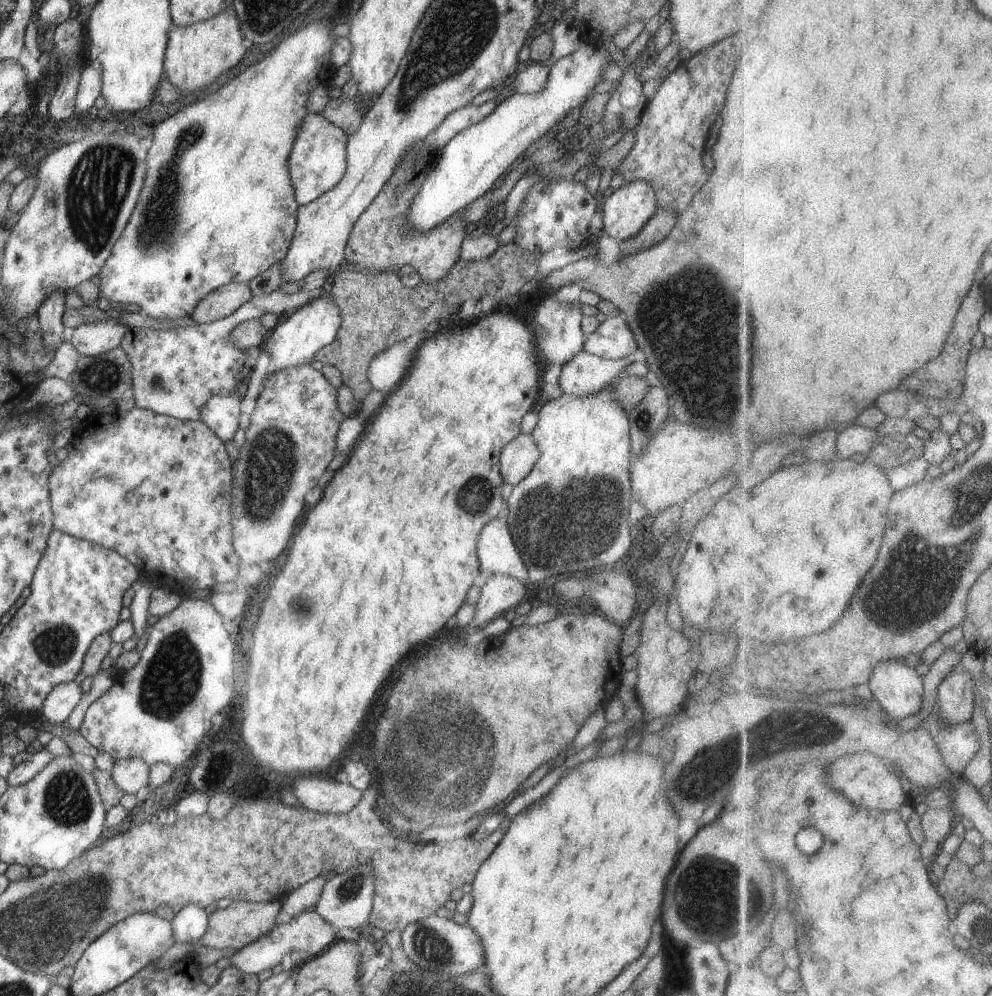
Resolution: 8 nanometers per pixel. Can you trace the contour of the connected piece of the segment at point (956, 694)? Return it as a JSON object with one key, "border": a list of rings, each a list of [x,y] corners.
{"border":[[[959,664],[939,686],[938,707],[946,724],[956,726],[975,718],[976,680]]]}

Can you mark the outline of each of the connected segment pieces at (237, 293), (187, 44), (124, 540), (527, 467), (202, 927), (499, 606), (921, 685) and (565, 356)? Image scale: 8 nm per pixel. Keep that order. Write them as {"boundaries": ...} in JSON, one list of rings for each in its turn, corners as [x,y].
{"boundaries":[[[[233,282],[207,294],[192,310],[190,318],[196,324],[210,324],[238,310],[253,297],[247,282]]],[[[220,12],[208,20],[196,22],[192,26],[169,29],[169,38],[165,50],[164,74],[182,95],[192,94],[212,86],[212,82],[224,72],[231,70],[244,56],[240,20],[234,12]]],[[[136,406],[130,411],[117,411],[109,414],[102,414],[96,410],[83,420],[77,420],[74,437],[67,449],[67,458],[58,466],[52,466],[52,472],[48,478],[54,529],[76,536],[76,538],[84,538],[98,546],[116,550],[120,556],[124,556],[130,564],[139,569],[143,579],[152,576],[152,580],[160,580],[160,584],[167,584],[169,589],[181,595],[188,594],[192,590],[211,589],[214,584],[226,584],[226,582],[236,580],[241,561],[232,542],[233,463],[226,453],[224,442],[204,422],[183,421],[168,415],[154,414],[146,408]]],[[[520,433],[503,449],[499,458],[500,472],[505,483],[516,486],[538,462],[538,444],[531,433]]],[[[186,904],[171,922],[174,941],[182,944],[198,942],[208,930],[208,915],[198,904]]],[[[494,574],[488,577],[481,587],[474,618],[467,624],[467,627],[463,630],[457,629],[457,631],[463,634],[468,628],[484,627],[491,620],[502,617],[510,609],[516,608],[522,603],[524,596],[526,596],[524,582],[512,576],[506,576],[506,574]]],[[[903,659],[884,660],[880,662],[872,674],[872,692],[874,698],[882,702],[882,706],[888,710],[889,715],[896,720],[902,720],[916,715],[924,708],[924,696],[926,696],[926,680],[918,672],[917,667],[910,667]]],[[[555,291],[544,297],[540,306],[536,308],[536,314],[534,314],[534,320],[531,323],[533,334],[536,336],[536,348],[539,351],[544,367],[547,363],[558,361],[558,359],[563,364],[570,362],[576,354],[584,351],[583,346],[586,336],[582,330],[581,303],[579,301],[560,301],[556,293]]]]}

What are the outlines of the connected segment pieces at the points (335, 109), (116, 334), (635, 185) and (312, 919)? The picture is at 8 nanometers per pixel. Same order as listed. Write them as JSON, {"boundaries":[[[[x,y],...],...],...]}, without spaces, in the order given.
{"boundaries":[[[[348,98],[330,99],[321,114],[338,128],[341,128],[347,136],[356,134],[360,128],[367,108],[359,100],[348,100]]],[[[106,319],[77,326],[71,343],[82,356],[95,357],[120,347],[130,328],[120,319]]],[[[644,180],[627,182],[606,198],[602,206],[603,232],[620,242],[636,236],[656,214],[654,188]]],[[[314,909],[297,914],[288,924],[278,923],[276,928],[272,928],[270,934],[262,936],[248,944],[248,946],[234,952],[230,956],[230,965],[236,966],[240,972],[246,974],[258,974],[262,970],[273,970],[281,962],[284,955],[292,951],[308,952],[312,956],[322,954],[333,942],[339,933],[322,918],[318,916]]]]}

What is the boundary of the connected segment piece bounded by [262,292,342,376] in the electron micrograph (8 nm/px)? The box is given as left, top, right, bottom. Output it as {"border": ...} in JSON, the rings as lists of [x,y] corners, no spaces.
{"border":[[[320,292],[310,302],[300,306],[288,320],[278,322],[273,330],[268,333],[268,337],[262,345],[262,349],[270,352],[271,362],[268,376],[273,372],[278,372],[278,370],[294,368],[294,366],[308,364],[308,362],[312,363],[318,350],[332,344],[341,324],[340,308],[330,294]]]}

